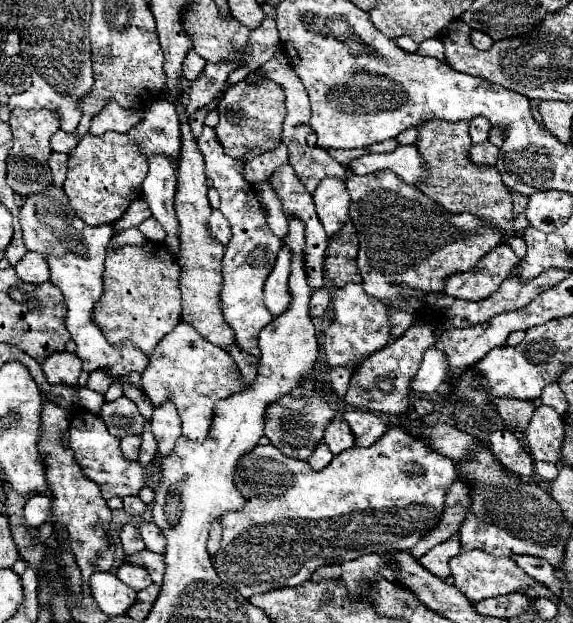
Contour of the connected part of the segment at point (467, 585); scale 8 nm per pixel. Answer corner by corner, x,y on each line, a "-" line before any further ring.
480,550
474,552
460,552
458,556
454,556
450,560
450,568
452,568
452,576
454,576
454,584
460,592
464,592
470,600
482,600
488,598
486,594
510,594
510,592
526,592
528,596
538,598
546,597
557,604
557,598
554,594
540,582
532,580
528,574
524,574
524,570
520,570
520,566
516,566
516,562
512,562
512,558
498,558
492,554
484,554

